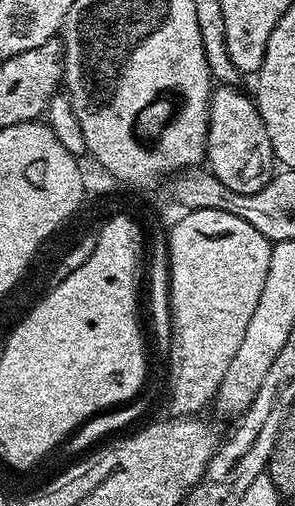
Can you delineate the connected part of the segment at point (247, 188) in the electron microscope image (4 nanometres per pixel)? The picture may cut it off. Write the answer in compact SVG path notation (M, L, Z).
M219 86L211 93L211 109L209 110L209 126L207 127L207 155L205 164L209 171L220 179L225 186L235 190L237 195L251 194L261 190L270 182L277 172L277 161L273 142L269 142L269 130L265 130L265 122L259 113L259 107L250 95L242 96L234 87Z

